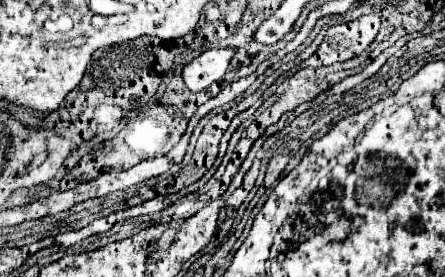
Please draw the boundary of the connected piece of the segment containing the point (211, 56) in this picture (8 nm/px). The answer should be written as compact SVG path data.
M210 48L192 62L188 62L182 70L182 78L188 90L200 92L206 90L210 84L222 80L234 54L236 48Z

